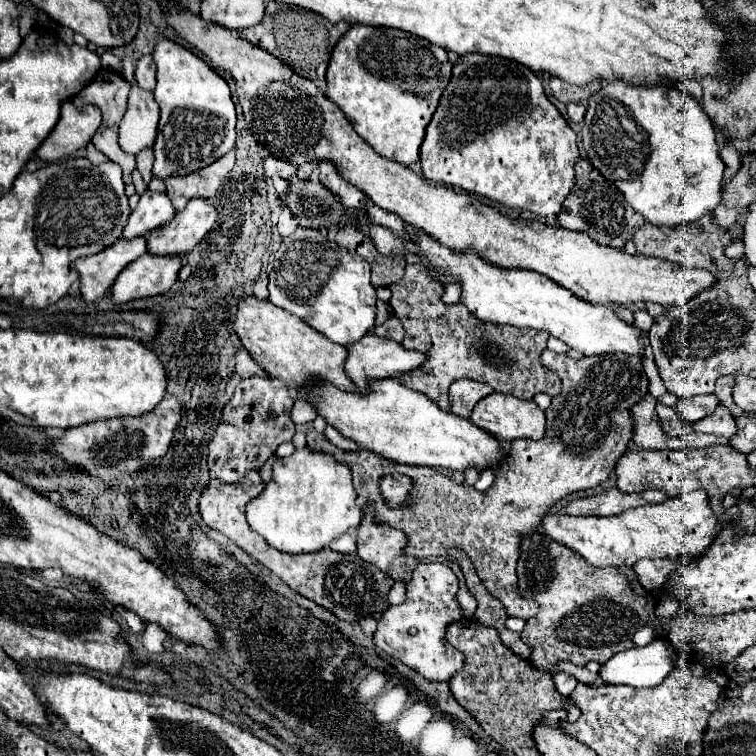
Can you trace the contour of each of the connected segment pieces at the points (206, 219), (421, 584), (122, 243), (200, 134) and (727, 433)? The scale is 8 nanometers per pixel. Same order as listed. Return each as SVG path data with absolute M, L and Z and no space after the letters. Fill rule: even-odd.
M189 200L183 212L175 218L149 232L147 252L155 256L185 256L195 244L211 230L217 220L217 210L207 200Z
M419 562L415 576L407 582L405 602L391 606L379 620L379 628L373 636L375 646L427 680L449 682L465 664L465 656L445 640L447 626L463 618L463 610L455 598L457 590L459 580L449 566L441 562Z
M119 238L103 252L75 260L71 268L75 268L79 274L81 298L85 302L95 302L103 298L109 292L111 284L115 282L115 276L119 276L119 272L127 264L131 264L143 254L145 254L145 238L133 240Z
M159 40L153 46L151 56L157 66L157 88L153 94L161 110L161 120L157 126L157 140L153 146L153 152L155 152L153 178L165 180L169 176L185 176L189 172L197 172L199 168L205 168L213 160L225 156L225 152L229 152L235 146L235 106L231 100L227 82L187 48L171 40Z
M719 404L713 414L705 416L705 420L695 422L695 424L693 424L693 430L695 430L695 432L715 434L715 436L719 436L719 438L731 438L737 428L735 428L735 420L733 420L731 412L729 412L723 404Z

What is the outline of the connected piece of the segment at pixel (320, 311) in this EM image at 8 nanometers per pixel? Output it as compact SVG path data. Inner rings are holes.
M297 228L287 238L287 252L281 266L269 274L269 300L285 312L305 320L313 330L337 344L353 344L373 328L375 288L371 286L371 268L361 256L349 254L319 230ZM301 290L303 300L297 296Z

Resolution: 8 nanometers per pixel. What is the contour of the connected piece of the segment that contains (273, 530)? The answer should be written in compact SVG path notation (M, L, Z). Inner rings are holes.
M305 446L275 462L271 482L259 498L249 502L247 520L257 534L281 552L317 552L349 528L359 526L361 508L355 500L357 494L353 490L349 466L337 462L327 452L317 452Z

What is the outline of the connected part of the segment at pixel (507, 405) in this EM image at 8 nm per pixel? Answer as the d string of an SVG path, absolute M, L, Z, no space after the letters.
M489 394L485 396L475 408L469 418L475 426L491 432L497 436L501 442L511 442L517 438L531 438L539 440L545 436L545 412L533 402L533 400L517 400L509 394Z

